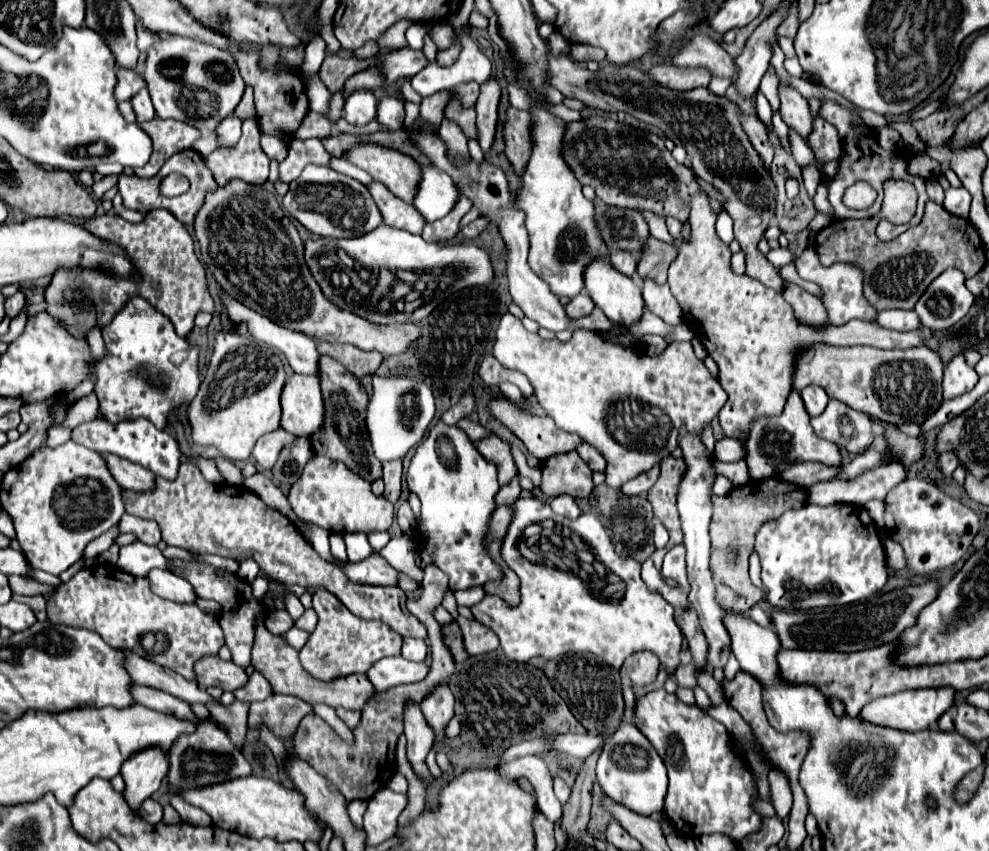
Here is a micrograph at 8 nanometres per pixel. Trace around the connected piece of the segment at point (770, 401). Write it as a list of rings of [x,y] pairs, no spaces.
[[[696,194],[692,198],[692,210],[690,210],[688,222],[690,222],[690,240],[674,242],[678,256],[670,264],[668,286],[674,294],[674,298],[682,306],[684,322],[694,330],[694,336],[704,344],[708,356],[712,356],[720,368],[718,380],[720,380],[722,388],[726,390],[728,400],[726,400],[724,408],[720,410],[718,418],[720,418],[720,426],[722,426],[726,436],[740,438],[742,434],[748,432],[748,426],[756,416],[780,414],[780,410],[784,408],[784,402],[792,390],[794,358],[796,358],[798,350],[808,346],[808,344],[814,344],[814,342],[826,342],[832,346],[858,346],[858,344],[862,346],[864,344],[864,346],[874,346],[874,348],[900,348],[900,350],[904,350],[904,348],[922,346],[924,342],[934,338],[934,332],[930,328],[924,328],[924,326],[920,326],[912,332],[898,332],[898,330],[890,330],[890,328],[884,328],[880,324],[864,322],[864,320],[850,320],[844,326],[828,326],[824,330],[804,326],[794,318],[792,306],[782,298],[780,292],[766,288],[764,284],[760,284],[758,280],[752,280],[750,276],[738,276],[730,270],[732,252],[716,236],[716,230],[714,230],[716,214],[712,212],[708,198],[704,194]]]

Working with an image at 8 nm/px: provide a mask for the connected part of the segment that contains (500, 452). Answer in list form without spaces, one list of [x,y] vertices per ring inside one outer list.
[[[490,434],[486,436],[484,440],[478,440],[476,442],[476,448],[480,450],[480,454],[494,462],[496,468],[498,468],[498,480],[500,480],[500,486],[506,486],[512,482],[514,476],[518,476],[518,466],[514,462],[514,456],[512,456],[512,448],[508,442],[504,442],[500,436],[496,434]]]

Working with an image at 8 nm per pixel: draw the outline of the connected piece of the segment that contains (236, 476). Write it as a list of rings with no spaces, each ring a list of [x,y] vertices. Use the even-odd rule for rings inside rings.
[[[217,457],[215,458],[216,466],[220,473],[224,476],[225,482],[234,486],[242,486],[244,482],[244,477],[241,470],[236,467],[236,465],[230,460]]]

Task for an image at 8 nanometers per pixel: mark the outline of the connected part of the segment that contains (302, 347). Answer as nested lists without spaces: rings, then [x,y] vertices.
[[[220,288],[220,292],[218,292],[218,296],[220,296],[220,302],[222,302],[222,306],[224,306],[226,316],[228,316],[234,324],[246,322],[250,336],[256,338],[260,346],[274,346],[276,350],[280,350],[280,352],[286,356],[286,360],[288,360],[288,364],[292,366],[292,370],[298,372],[298,374],[314,374],[314,376],[318,374],[318,356],[320,356],[320,354],[318,354],[318,350],[316,350],[314,338],[304,336],[302,332],[292,332],[292,330],[288,330],[288,328],[282,328],[282,326],[274,324],[274,322],[268,320],[266,316],[260,316],[258,312],[254,312],[254,310],[250,310],[248,306],[240,304],[238,300],[232,300],[232,296],[226,296],[226,292],[224,292],[222,288]]]

